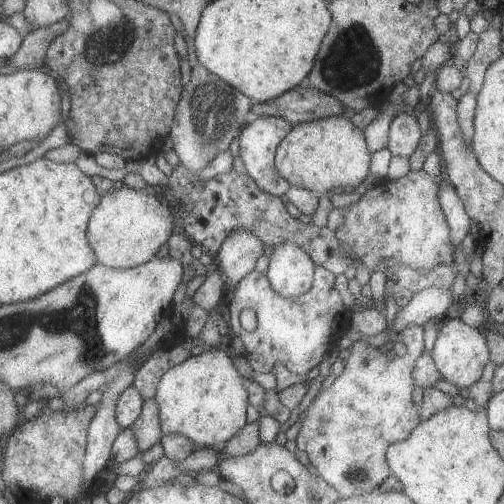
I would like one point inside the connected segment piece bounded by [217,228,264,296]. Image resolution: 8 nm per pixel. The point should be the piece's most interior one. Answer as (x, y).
(238, 255)

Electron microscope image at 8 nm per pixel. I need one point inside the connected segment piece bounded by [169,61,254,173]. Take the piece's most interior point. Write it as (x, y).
(210, 115)

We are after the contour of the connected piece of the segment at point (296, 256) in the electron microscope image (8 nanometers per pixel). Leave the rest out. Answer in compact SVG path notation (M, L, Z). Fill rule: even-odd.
M291 239L273 248L267 276L280 296L298 298L312 288L314 270L308 252Z

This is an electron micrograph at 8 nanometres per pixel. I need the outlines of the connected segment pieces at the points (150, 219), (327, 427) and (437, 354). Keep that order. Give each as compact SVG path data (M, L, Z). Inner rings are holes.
M128 186L102 194L102 202L90 220L92 232L88 232L87 239L96 253L95 264L104 264L108 268L128 269L147 264L152 256L157 256L160 249L168 245L170 236L177 231L172 212L164 202L144 189L138 191Z
M414 326L414 336L416 336L416 340L412 338L412 346L414 346L414 352L410 350L408 354L404 354L404 356L392 358L388 358L388 349L386 348L375 348L374 346L370 346L368 342L354 342L352 346L351 354L348 360L346 361L346 365L344 368L344 372L340 374L340 376L336 376L336 380L334 383L327 388L320 388L320 392L315 396L314 400L310 403L308 408L302 412L305 413L305 417L303 419L298 418L300 422L300 432L298 433L298 437L296 438L296 446L297 451L302 450L307 453L309 465L320 474L320 478L325 480L328 486L332 486L336 492L338 492L338 496L340 499L349 498L350 496L357 496L358 494L365 494L368 492L373 492L378 490L380 484L390 476L390 468L388 468L388 464L386 464L386 450L388 450L388 446L390 444L395 444L396 442L402 442L402 440L406 440L408 438L408 434L420 424L420 405L414 404L414 386L416 386L414 382L414 378L412 378L412 370L414 370L414 364L416 364L416 358L420 358L420 354L425 350L424 344L424 332L423 328L419 326Z
M448 316L440 321L438 339L431 356L445 380L458 388L469 388L476 384L480 380L484 366L490 363L485 335L476 328L470 328L458 316Z

